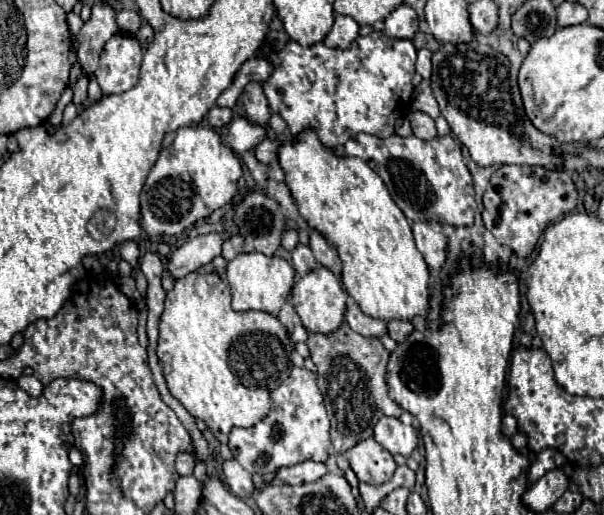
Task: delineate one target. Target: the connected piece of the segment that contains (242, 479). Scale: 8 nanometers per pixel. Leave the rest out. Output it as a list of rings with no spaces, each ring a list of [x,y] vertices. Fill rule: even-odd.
[[[225,460],[223,462],[223,474],[225,474],[225,482],[229,486],[229,490],[239,496],[239,498],[249,498],[255,492],[251,474],[247,470],[243,470],[239,466],[237,460]]]

